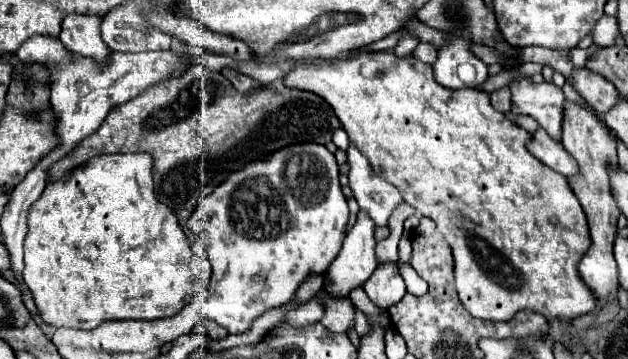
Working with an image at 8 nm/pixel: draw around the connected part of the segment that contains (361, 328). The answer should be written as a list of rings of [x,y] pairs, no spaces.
[[[354,307],[355,311],[355,330],[357,334],[362,337],[370,332],[370,326],[368,324],[367,317],[356,307]]]

